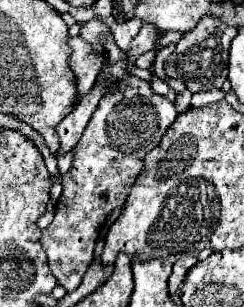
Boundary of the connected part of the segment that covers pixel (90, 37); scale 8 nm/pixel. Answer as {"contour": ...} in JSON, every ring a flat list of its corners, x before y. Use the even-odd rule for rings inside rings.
{"contour":[[93,18,93,20,81,24,81,38,93,46,95,54,107,52,103,42,101,42,105,36,111,36,111,28,101,18]]}

